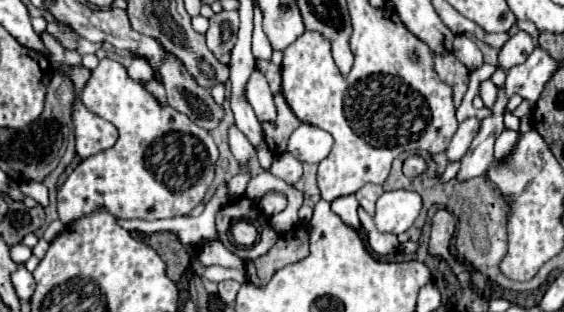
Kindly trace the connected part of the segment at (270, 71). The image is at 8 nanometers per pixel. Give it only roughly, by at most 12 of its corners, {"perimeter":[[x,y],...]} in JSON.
{"perimeter":[[258,61],[256,67],[266,75],[270,91],[280,93],[280,67],[272,61]]}

